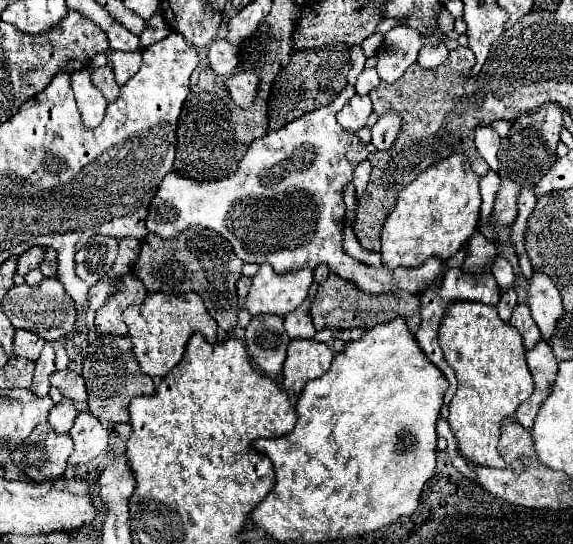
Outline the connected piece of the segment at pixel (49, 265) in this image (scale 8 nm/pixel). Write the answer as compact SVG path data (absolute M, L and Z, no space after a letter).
M52 248L46 250L44 254L44 260L40 264L40 272L48 278L56 278L56 252Z

